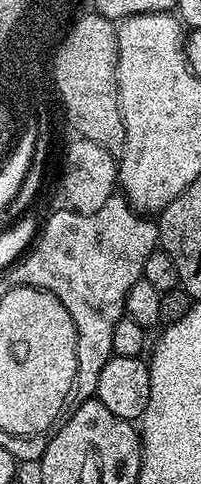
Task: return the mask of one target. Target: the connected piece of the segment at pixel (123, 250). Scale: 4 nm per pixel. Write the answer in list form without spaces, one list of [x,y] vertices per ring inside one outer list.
[[[120,193],[111,195],[102,209],[94,213],[83,215],[71,209],[63,210],[54,212],[42,223],[34,246],[20,259],[24,267],[16,263],[20,268],[20,271],[16,271],[16,279],[28,279],[28,287],[33,287],[35,283],[48,283],[50,294],[66,307],[74,321],[74,329],[77,330],[77,373],[74,375],[70,399],[73,404],[78,404],[96,394],[102,365],[106,365],[106,361],[113,356],[114,325],[118,325],[124,315],[126,293],[130,291],[130,285],[144,278],[146,257],[157,250],[160,228],[153,220],[152,223],[148,220],[151,218],[142,217],[141,212]]]

